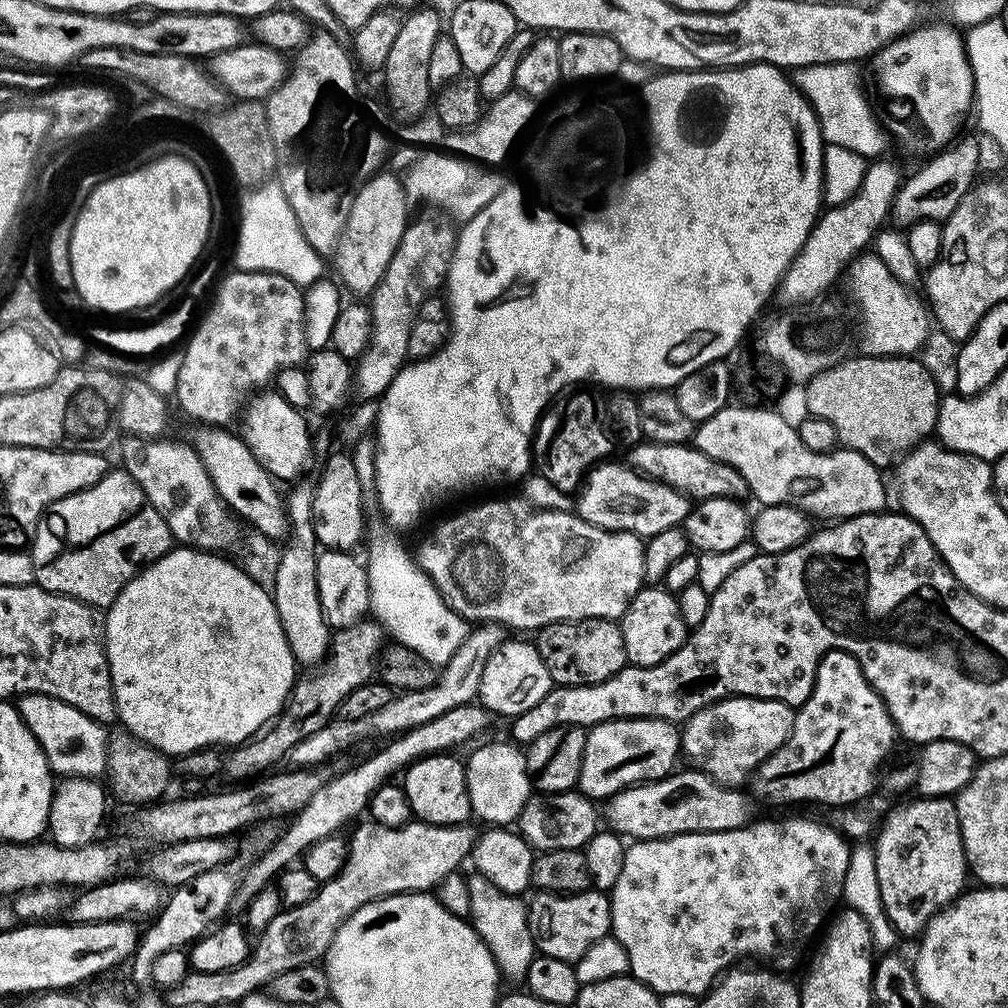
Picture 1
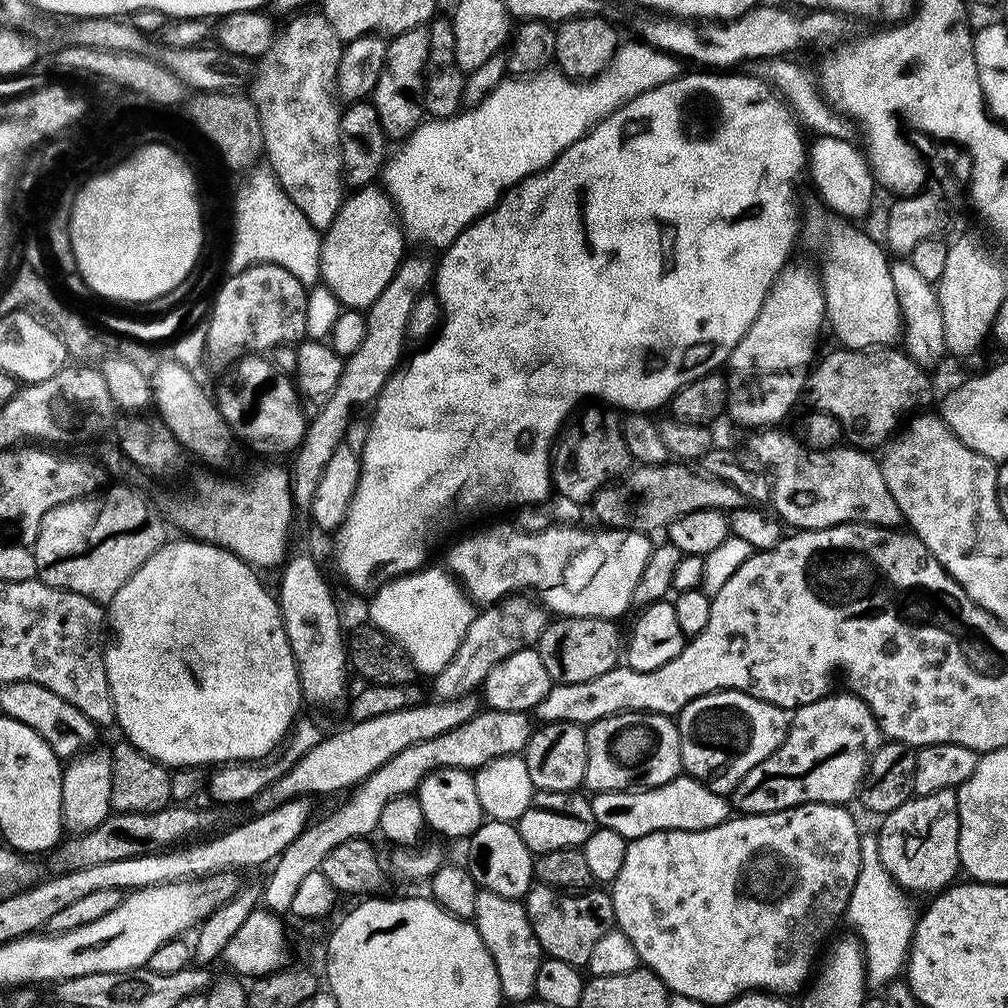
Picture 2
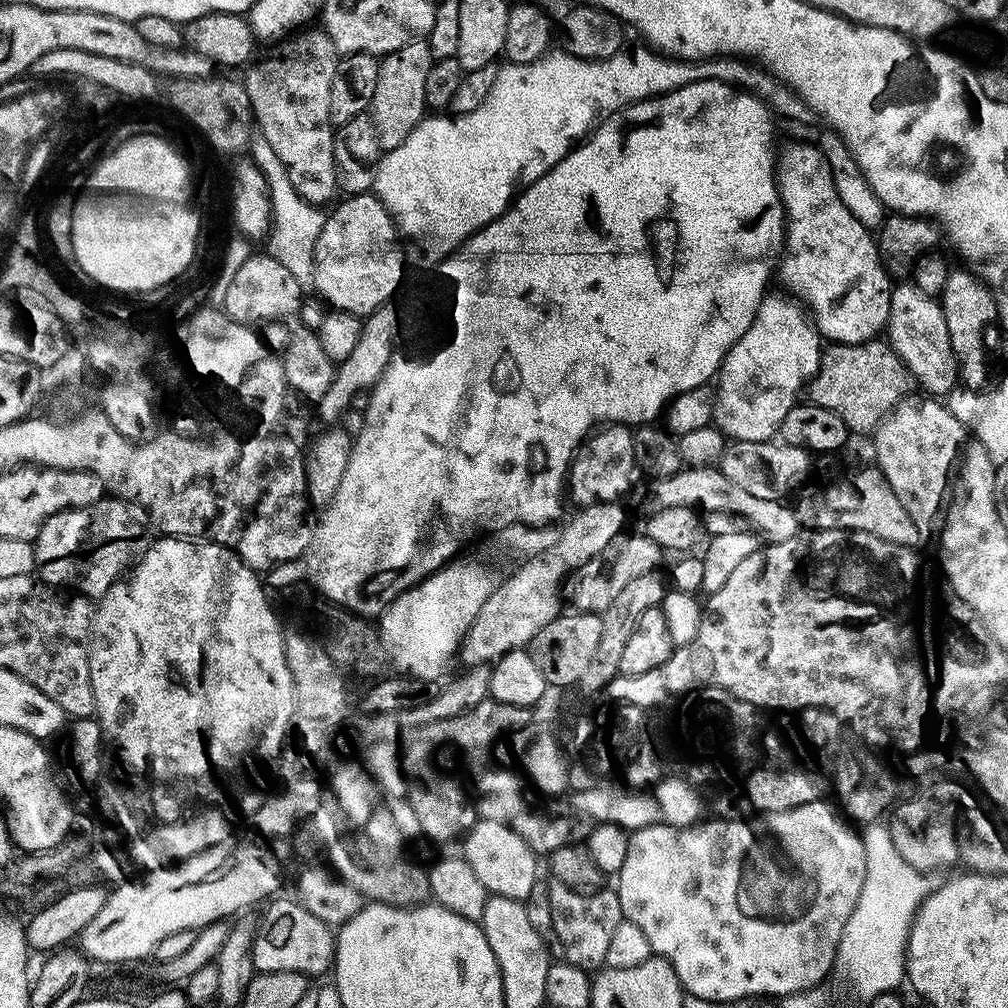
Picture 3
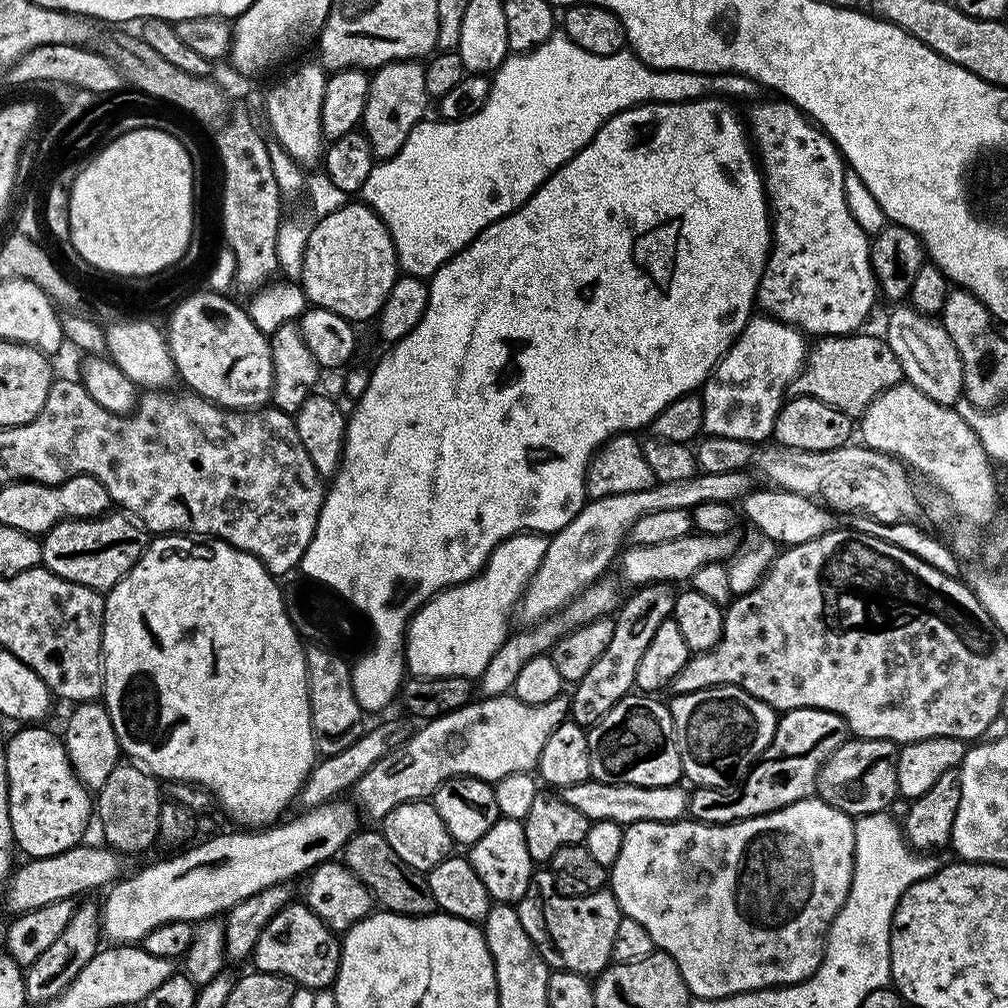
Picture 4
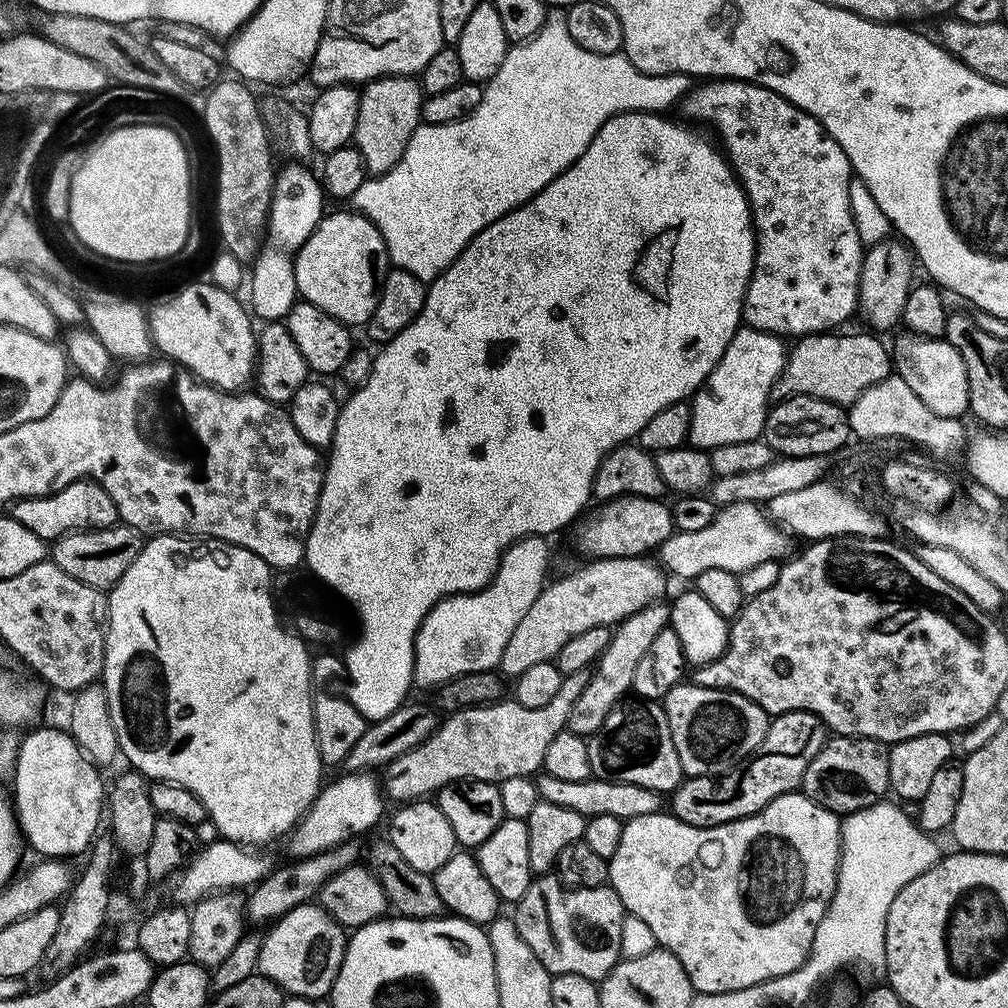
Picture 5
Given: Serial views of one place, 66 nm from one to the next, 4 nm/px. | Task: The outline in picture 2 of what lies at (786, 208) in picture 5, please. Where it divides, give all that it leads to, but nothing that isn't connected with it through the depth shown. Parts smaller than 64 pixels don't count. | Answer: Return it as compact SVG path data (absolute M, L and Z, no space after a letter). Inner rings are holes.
M817 202L802 216L802 232L812 244L824 240L824 261L818 267L824 285L824 315L832 332L845 348L882 348L901 339L902 325L898 299L891 278L890 256L855 223L834 218L823 203Z

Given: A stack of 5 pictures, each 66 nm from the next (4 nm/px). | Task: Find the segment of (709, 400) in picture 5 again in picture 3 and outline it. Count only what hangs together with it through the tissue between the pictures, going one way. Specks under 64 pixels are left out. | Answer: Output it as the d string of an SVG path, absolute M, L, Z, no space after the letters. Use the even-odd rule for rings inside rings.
M765 295L754 322L730 346L714 377L716 397L710 400L710 420L729 441L771 441L782 418L797 403L800 384L807 385L820 368L822 337L809 313L787 295Z

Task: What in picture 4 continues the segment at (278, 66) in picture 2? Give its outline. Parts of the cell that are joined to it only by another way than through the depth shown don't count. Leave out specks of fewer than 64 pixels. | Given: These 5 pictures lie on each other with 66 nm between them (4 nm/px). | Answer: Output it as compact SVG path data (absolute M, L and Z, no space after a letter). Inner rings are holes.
M317 61L304 62L288 76L267 87L264 113L272 128L271 135L302 166L308 166L323 157L325 137L321 130L322 100L328 74Z

